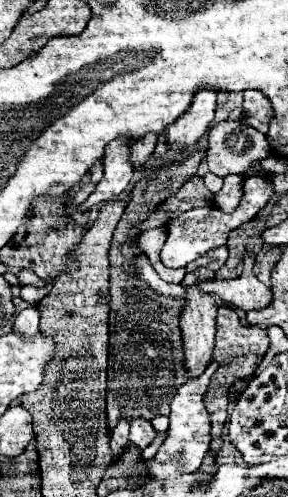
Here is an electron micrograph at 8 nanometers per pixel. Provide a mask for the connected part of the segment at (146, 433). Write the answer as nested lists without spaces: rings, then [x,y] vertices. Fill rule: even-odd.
[[[135,417],[131,419],[131,433],[129,433],[129,441],[141,449],[145,449],[155,437],[155,429],[153,425],[143,419],[143,417]]]

